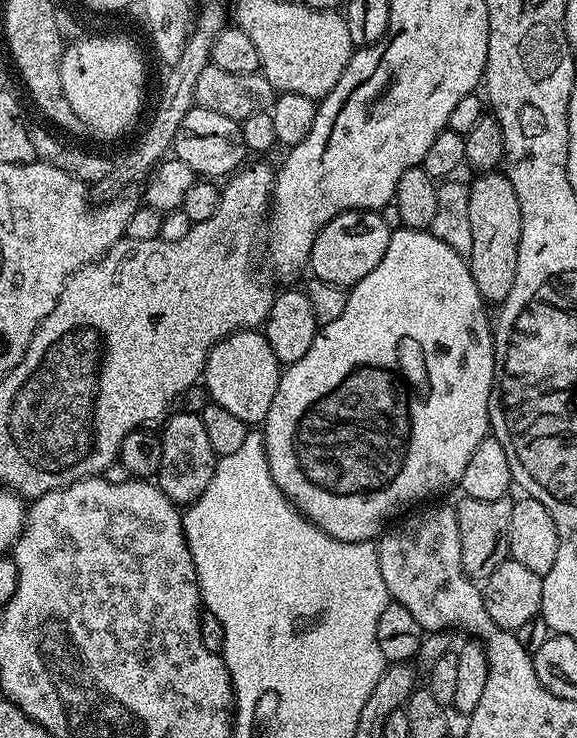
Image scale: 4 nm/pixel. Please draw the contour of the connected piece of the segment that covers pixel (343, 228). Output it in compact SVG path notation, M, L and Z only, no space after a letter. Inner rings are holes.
M379 211L344 212L335 216L318 234L312 247L310 272L315 279L330 282L339 288L351 289L352 285L362 282L386 254L393 231L386 228Z

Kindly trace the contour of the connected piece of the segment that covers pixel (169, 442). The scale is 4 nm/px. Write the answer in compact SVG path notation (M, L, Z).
M173 411L163 421L164 432L162 431L160 436L162 466L157 470L154 480L173 504L187 506L199 498L202 490L206 490L206 486L210 486L210 478L214 478L216 473L218 457L214 454L214 450L210 450L210 441L206 439L202 418L195 411L175 412Z

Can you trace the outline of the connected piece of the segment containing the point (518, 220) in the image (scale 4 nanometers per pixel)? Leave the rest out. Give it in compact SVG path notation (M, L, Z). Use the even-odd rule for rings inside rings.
M503 171L481 172L476 181L468 184L470 194L470 231L474 246L466 257L472 271L478 294L489 305L499 306L514 286L514 274L518 270L518 246L522 238L522 210L518 206L518 194Z

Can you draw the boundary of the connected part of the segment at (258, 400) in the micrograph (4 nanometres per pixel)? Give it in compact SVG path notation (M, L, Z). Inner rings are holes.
M241 330L232 332L226 339L219 340L208 351L208 360L204 364L202 384L208 387L211 403L230 410L237 418L249 426L259 425L274 402L282 365L274 358L270 342L260 330Z

